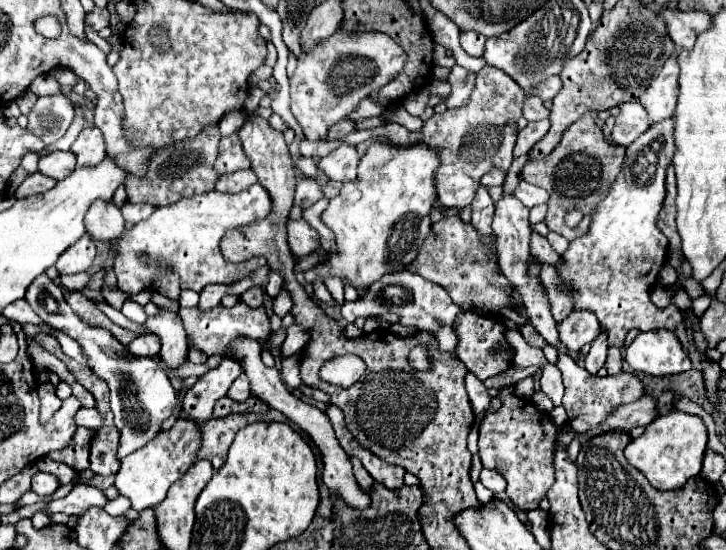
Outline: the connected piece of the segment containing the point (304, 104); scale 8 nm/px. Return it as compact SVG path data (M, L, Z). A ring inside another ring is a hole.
M344 32L332 34L328 40L320 42L310 54L300 54L298 58L298 68L294 76L290 78L290 110L298 124L304 130L306 140L324 140L326 132L332 124L344 120L358 104L364 100L372 90L378 90L386 86L390 80L394 80L406 62L406 52L386 34L382 32L368 32L368 34L356 34L356 36L346 36Z

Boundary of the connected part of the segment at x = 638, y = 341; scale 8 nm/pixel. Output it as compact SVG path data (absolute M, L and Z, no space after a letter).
M666 328L640 332L626 348L626 362L632 370L650 376L680 374L692 368L676 334Z

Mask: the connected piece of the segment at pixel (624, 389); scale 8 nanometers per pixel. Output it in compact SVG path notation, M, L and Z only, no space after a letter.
M566 352L558 356L558 364L556 364L562 372L562 378L564 378L564 398L562 398L562 406L566 408L566 414L568 414L568 424L578 430L578 432L584 432L584 430L590 430L594 426L598 426L608 414L610 410L614 410L616 406L620 404L628 404L628 402L634 402L638 398L642 398L644 390L642 390L642 382L634 376L634 374L626 374L626 372L620 372L616 376L590 376L582 366L578 366Z

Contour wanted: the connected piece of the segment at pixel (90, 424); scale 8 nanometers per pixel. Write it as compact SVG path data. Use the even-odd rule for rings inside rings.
M80 408L76 414L76 424L92 430L92 428L102 426L102 416L98 414L96 408Z

